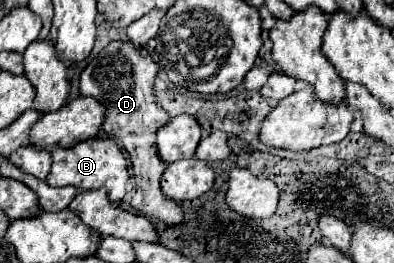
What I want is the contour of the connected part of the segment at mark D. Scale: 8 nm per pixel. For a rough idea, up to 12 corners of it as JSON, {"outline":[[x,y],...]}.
{"outline":[[109,43],[81,73],[105,105],[101,129],[129,153],[131,207],[177,225],[161,193],[167,163],[155,133],[157,63],[145,47]]}

